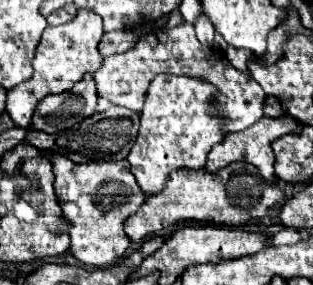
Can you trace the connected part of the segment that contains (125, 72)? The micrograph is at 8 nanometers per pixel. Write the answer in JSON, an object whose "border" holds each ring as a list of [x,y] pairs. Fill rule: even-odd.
{"border":[[[184,24],[174,30],[156,28],[148,36],[140,38],[132,50],[104,58],[102,66],[94,72],[94,80],[98,96],[108,98],[116,106],[140,112],[148,84],[160,72],[182,76],[204,76],[216,82],[220,88],[220,100],[224,100],[224,108],[228,108],[228,116],[232,116],[232,124],[228,124],[232,132],[240,132],[262,118],[262,102],[266,94],[260,88],[260,84],[256,84],[256,80],[244,80],[240,72],[232,70],[228,60],[224,60],[224,50],[200,44],[192,24]]]}

